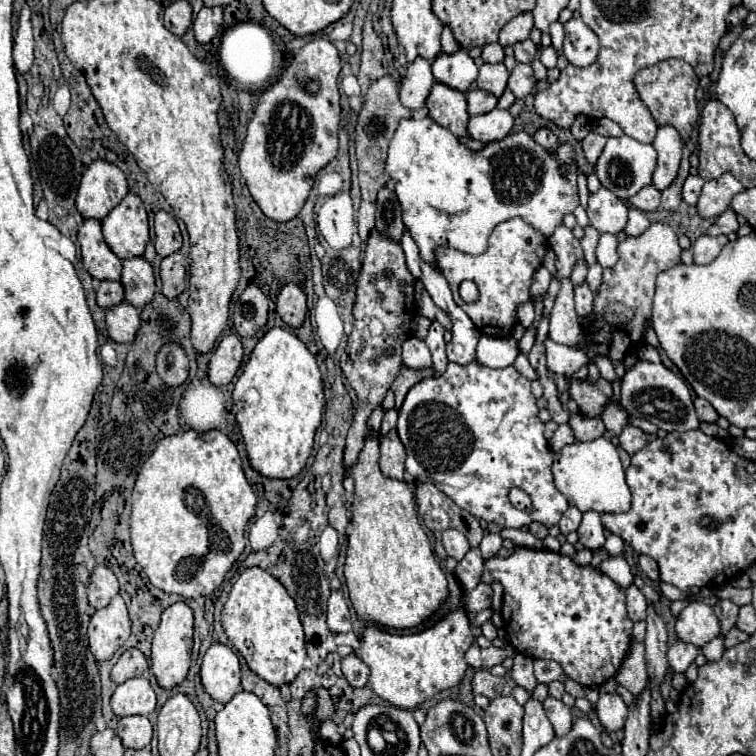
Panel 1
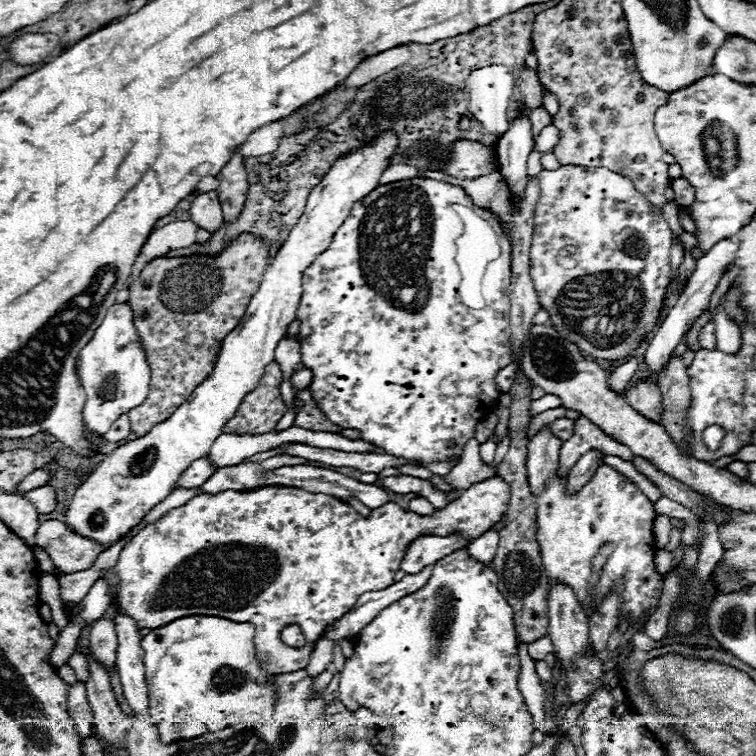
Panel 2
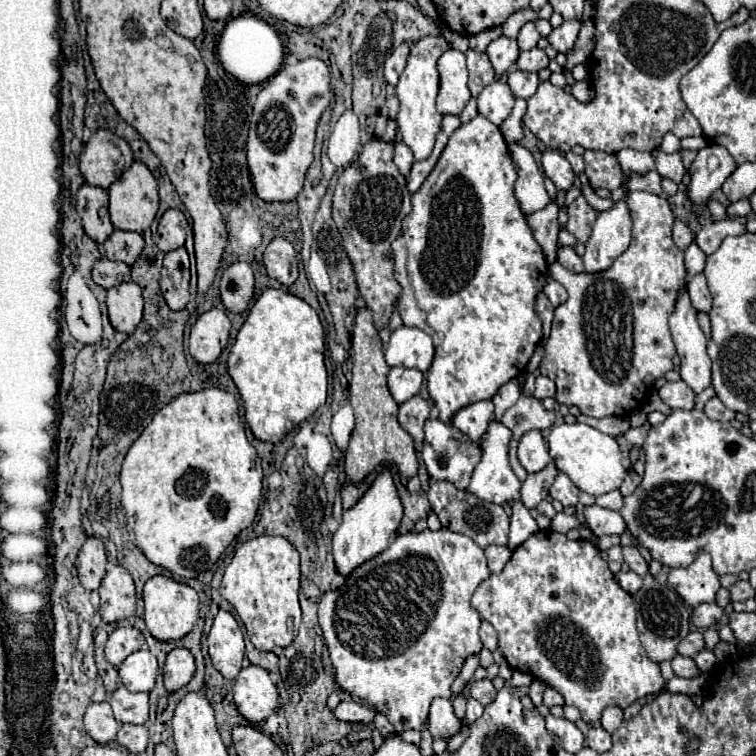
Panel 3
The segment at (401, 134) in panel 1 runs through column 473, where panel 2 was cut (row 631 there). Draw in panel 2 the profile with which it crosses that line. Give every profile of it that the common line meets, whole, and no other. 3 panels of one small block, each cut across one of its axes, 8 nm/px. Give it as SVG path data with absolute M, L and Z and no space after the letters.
M184 616L150 630L140 646L144 650L148 714L166 744L240 724L248 714L270 718L274 712L276 690L266 684L276 674L262 670L254 648L254 626L248 622Z

